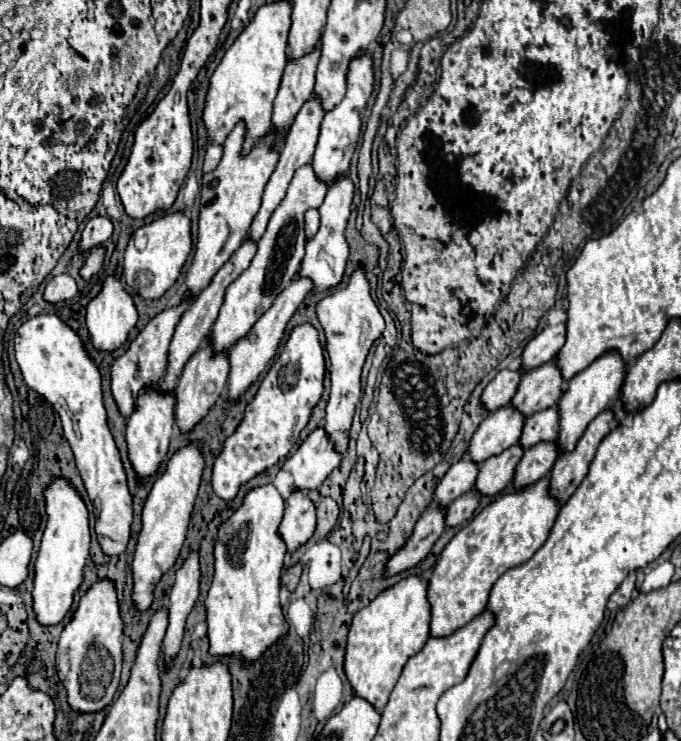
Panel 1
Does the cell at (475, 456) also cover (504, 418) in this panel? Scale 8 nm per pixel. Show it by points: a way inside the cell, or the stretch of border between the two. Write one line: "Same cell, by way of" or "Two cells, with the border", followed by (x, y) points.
Same cell, by way of (478, 438)

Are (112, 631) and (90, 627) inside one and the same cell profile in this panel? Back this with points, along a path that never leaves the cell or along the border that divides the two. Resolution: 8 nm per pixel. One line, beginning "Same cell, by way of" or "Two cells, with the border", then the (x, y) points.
Same cell, by way of (101, 630)

